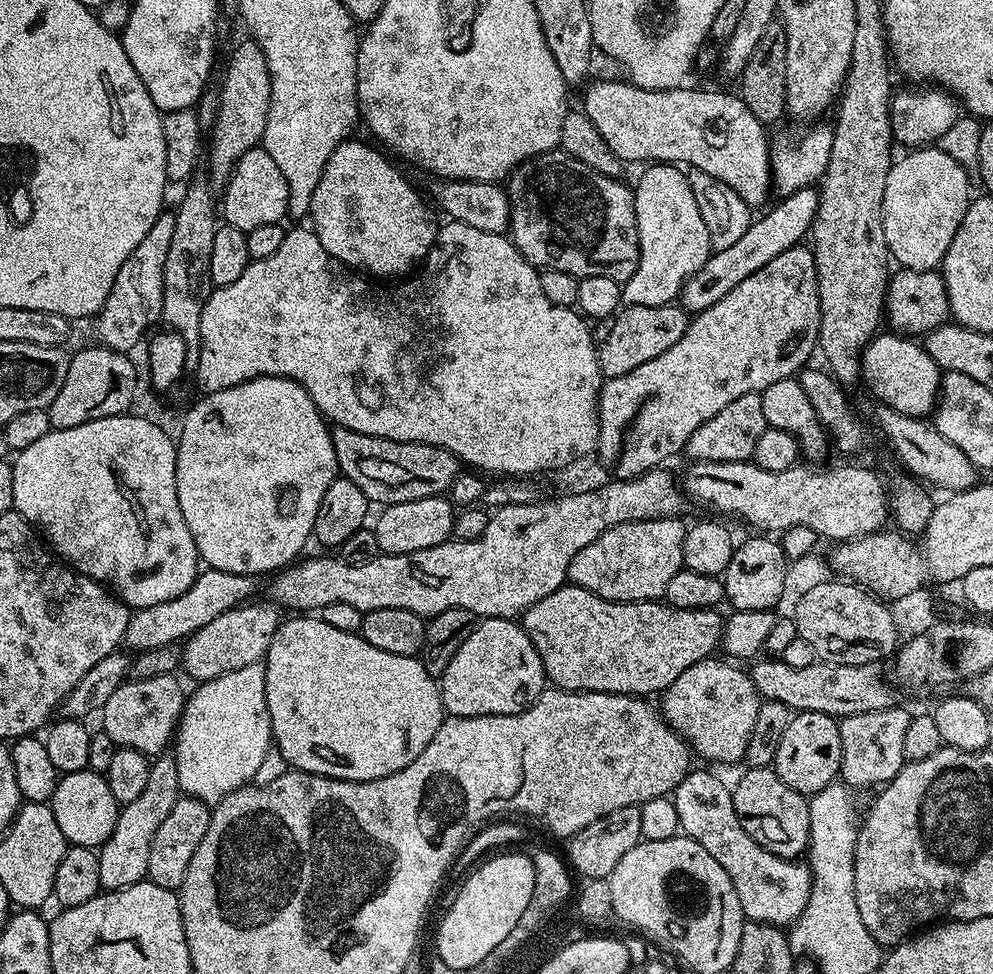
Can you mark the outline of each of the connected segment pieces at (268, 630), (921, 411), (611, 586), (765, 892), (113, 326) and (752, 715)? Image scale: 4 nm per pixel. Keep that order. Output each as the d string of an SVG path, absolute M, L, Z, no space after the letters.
M246 602L238 608L231 608L226 614L218 614L214 622L202 626L202 630L183 641L182 672L193 676L193 681L203 682L242 670L242 666L261 663L282 622L282 612L271 602L256 603Z
M902 334L884 335L873 336L871 342L864 347L864 352L860 355L860 373L863 383L868 383L869 390L877 396L875 399L879 403L898 410L898 414L927 417L938 403L942 369L936 365L934 358L930 358L930 354L924 349L923 343L907 338Z
M683 519L635 520L606 530L570 562L568 580L607 600L660 600L674 574L684 567Z
M689 772L670 798L678 810L680 832L698 842L698 846L707 850L714 862L718 862L718 866L730 874L745 917L757 924L795 924L810 898L812 871L807 863L799 859L787 860L758 846L758 842L754 842L754 838L742 830L742 822L734 810L732 788L724 785L712 772Z
M172 210L161 212L154 226L146 233L146 238L138 242L134 254L122 262L118 270L118 278L114 278L114 286L94 317L96 336L105 348L112 348L115 352L131 353L131 348L145 339L144 331L148 324L161 319L164 307L162 306L162 290L164 289L164 267L166 254L170 254L170 238L174 238L174 222L176 213Z
M716 659L694 662L690 670L682 670L663 692L661 700L664 701L659 701L658 707L664 721L699 759L701 756L716 764L732 764L735 760L743 761L746 746L750 746L750 734L754 734L754 721L758 718L762 697L751 675L740 669L743 667L727 659Z

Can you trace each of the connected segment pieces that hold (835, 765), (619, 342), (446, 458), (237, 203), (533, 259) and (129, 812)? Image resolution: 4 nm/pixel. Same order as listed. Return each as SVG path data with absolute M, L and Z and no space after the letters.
M796 712L790 726L786 726L786 734L782 734L774 771L778 774L778 778L782 778L782 782L786 782L786 786L810 798L839 777L841 762L840 720L817 712Z
M675 303L662 306L628 306L617 311L614 319L607 325L609 328L604 341L601 339L598 344L601 373L611 378L630 374L630 370L638 370L642 362L650 362L650 358L666 354L666 350L670 350L670 346L674 346L674 342L678 342L678 338L686 334L689 323L689 313Z
M339 426L331 429L334 442L334 454L339 475L343 479L354 482L362 494L373 504L387 506L398 502L414 502L418 498L430 498L447 493L451 489L454 478L462 471L462 461L450 450L440 448L436 444L419 444L418 442L398 442L377 436L358 434L349 428Z
M263 146L246 150L246 154L242 154L242 158L238 158L238 162L233 166L232 173L228 176L223 188L223 223L234 226L238 230L247 233L258 226L281 223L288 216L286 178L282 178L282 170L278 170L274 158L270 158L270 154L266 154Z
M561 150L544 152L540 156L530 158L525 164L518 165L506 180L508 200L512 204L512 222L510 225L510 239L512 244L537 270L557 268L563 272L569 272L569 274L577 278L583 278L585 276L605 276L606 278L614 278L623 286L623 284L632 277L634 270L638 270L638 266L640 265L638 222L636 221L636 208L632 205L634 192L629 185L627 188L623 182L623 179L607 177L606 174L598 173L594 169L580 164L578 158L574 158L571 154Z
M161 754L151 761L150 778L146 778L146 790L134 802L123 805L116 819L110 838L98 849L98 878L101 889L113 892L126 886L134 886L145 879L150 866L150 844L154 842L154 834L158 834L158 826L162 826L166 814L174 810L174 802L182 793L178 782L178 766L173 757Z

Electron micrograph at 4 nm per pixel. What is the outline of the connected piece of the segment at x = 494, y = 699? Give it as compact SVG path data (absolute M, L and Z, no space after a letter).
M503 616L484 618L477 623L476 629L462 642L458 654L450 658L450 666L438 677L440 701L448 716L509 716L518 714L534 703L546 687L546 677L542 658L530 642L526 630L515 619Z

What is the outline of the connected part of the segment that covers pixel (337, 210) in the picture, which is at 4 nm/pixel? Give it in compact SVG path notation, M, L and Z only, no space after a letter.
M356 139L344 140L330 154L318 178L318 184L314 186L310 224L328 253L349 268L359 270L372 278L400 278L411 273L432 249L432 243L436 241L438 220L432 217L432 212L428 209L429 201L424 201L412 189L411 182L383 156L385 153L379 147L371 148Z

